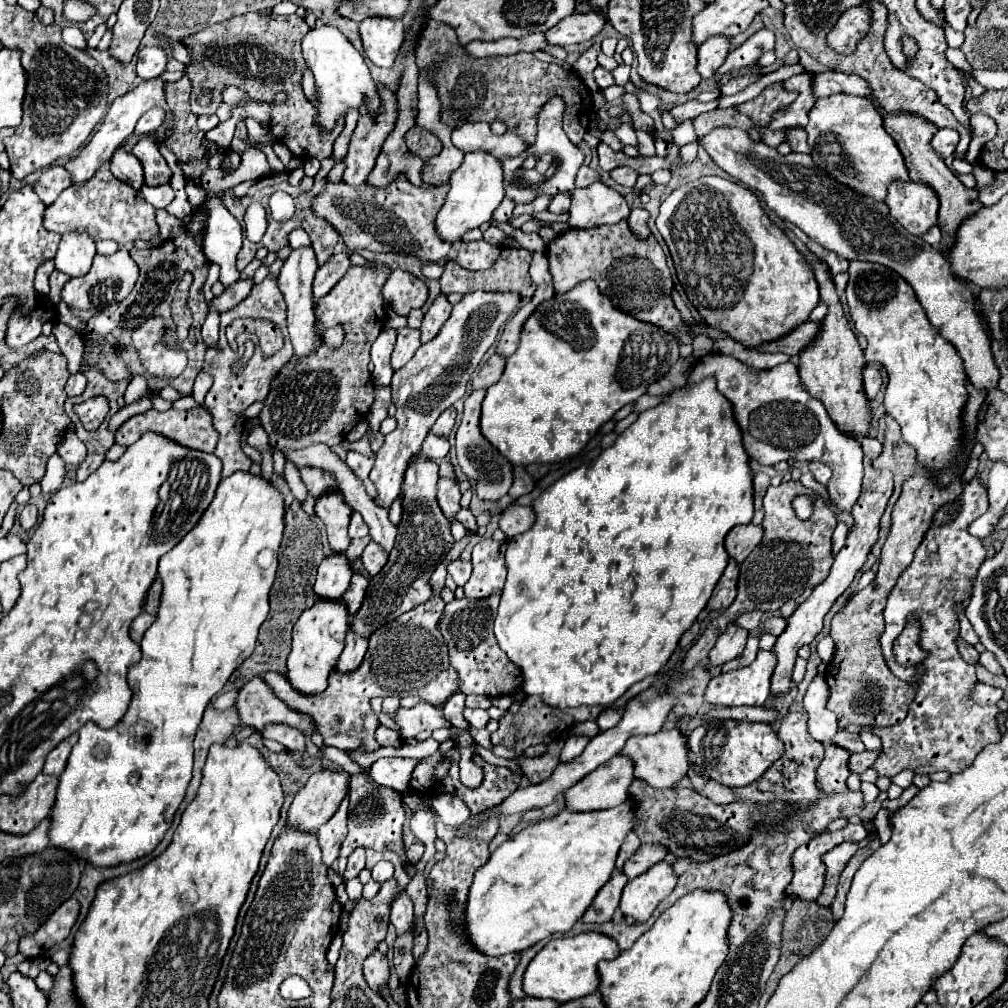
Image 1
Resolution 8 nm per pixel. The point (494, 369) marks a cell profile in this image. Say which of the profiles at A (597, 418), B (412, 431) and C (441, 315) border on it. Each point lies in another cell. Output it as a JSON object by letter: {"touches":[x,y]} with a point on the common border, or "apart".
{"A":{"touches":[500,377]},"B":{"touches":[479,366]},"C":"apart"}

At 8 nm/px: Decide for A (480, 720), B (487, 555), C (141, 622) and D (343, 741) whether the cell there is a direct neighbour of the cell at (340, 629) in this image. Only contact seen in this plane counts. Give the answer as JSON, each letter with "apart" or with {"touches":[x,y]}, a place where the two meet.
{"A":"apart","B":"apart","C":"apart","D":"apart"}

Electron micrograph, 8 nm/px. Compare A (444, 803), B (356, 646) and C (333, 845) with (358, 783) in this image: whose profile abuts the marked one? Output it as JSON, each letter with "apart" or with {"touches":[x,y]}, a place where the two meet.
{"A":"apart","B":"apart","C":{"touches":[346,825]}}

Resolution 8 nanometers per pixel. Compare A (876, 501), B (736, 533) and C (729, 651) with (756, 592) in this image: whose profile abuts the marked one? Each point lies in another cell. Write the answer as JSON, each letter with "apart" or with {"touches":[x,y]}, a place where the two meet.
{"A":{"touches":[827,574]},"B":{"touches":[756,545]},"C":{"touches":[716,641]}}

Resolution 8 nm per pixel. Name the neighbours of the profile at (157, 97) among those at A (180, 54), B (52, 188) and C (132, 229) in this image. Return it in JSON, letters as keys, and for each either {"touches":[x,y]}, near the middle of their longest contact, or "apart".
{"A":"apart","B":{"touches":[67,173]},"C":{"touches":[87,180]}}

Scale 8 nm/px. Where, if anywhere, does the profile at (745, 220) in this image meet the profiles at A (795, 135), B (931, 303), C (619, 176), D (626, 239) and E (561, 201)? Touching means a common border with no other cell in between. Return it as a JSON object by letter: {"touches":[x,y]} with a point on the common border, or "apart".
{"A":"apart","B":{"touches":[745,186]},"C":"apart","D":{"touches":[716,329]},"E":"apart"}

